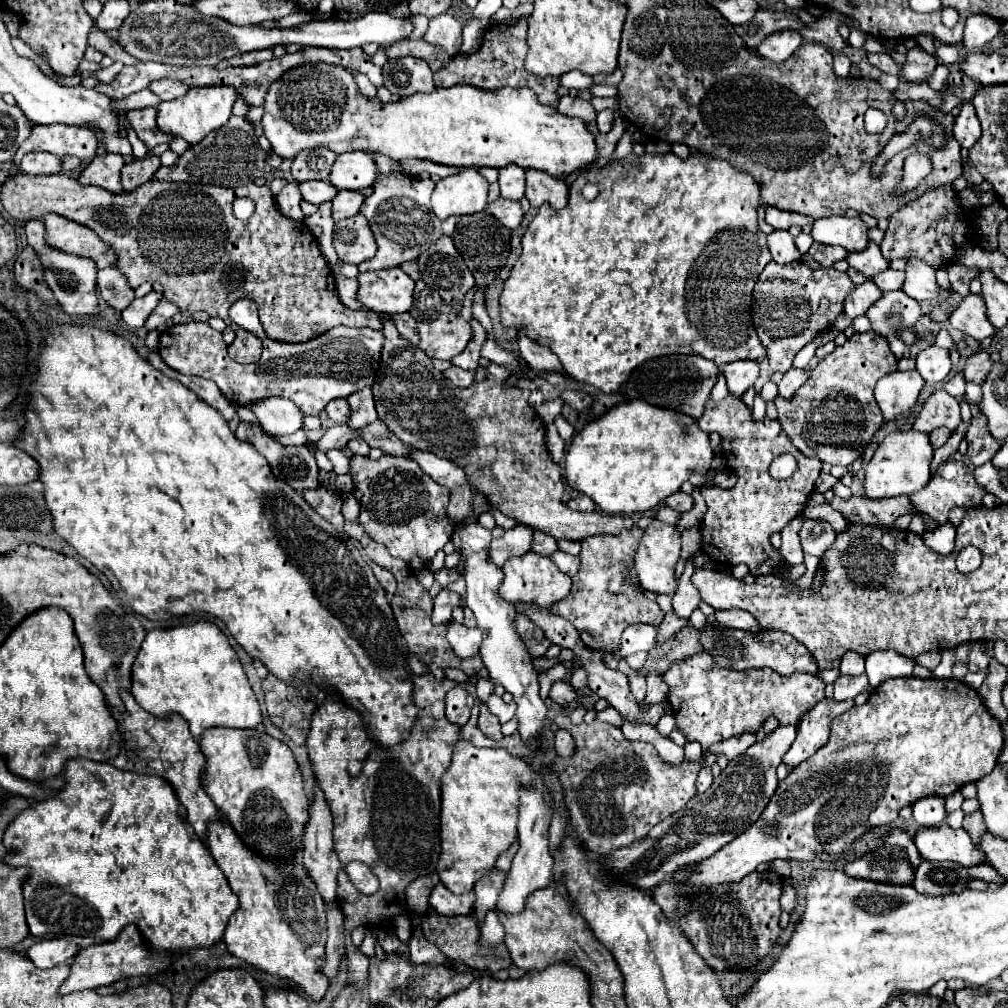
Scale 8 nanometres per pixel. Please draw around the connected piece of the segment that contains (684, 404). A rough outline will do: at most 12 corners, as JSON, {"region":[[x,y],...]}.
{"region":[[701,355],[641,363],[629,399],[699,419],[719,367]]}

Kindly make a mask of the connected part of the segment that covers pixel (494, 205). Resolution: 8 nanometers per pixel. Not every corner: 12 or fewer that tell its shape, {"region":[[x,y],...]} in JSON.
{"region":[[497,197],[487,211],[507,229],[515,229],[525,215],[517,201]]}

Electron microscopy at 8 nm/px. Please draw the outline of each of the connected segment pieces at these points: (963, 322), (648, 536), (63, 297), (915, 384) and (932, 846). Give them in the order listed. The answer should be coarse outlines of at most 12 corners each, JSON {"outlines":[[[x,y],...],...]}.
{"outlines":[[[979,293],[963,297],[951,327],[979,341],[995,335]],[[673,525],[645,529],[635,555],[643,589],[677,591]],[[41,219],[25,223],[61,309],[97,317],[95,263],[45,245]],[[893,371],[875,385],[885,421],[909,411],[923,387],[917,371]],[[921,827],[913,841],[925,861],[963,867],[985,861],[963,827]]]}

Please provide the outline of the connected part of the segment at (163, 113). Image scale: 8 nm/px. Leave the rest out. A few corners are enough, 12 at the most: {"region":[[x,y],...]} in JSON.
{"region":[[227,85],[191,87],[159,103],[161,131],[191,145],[223,127],[237,99]]}

